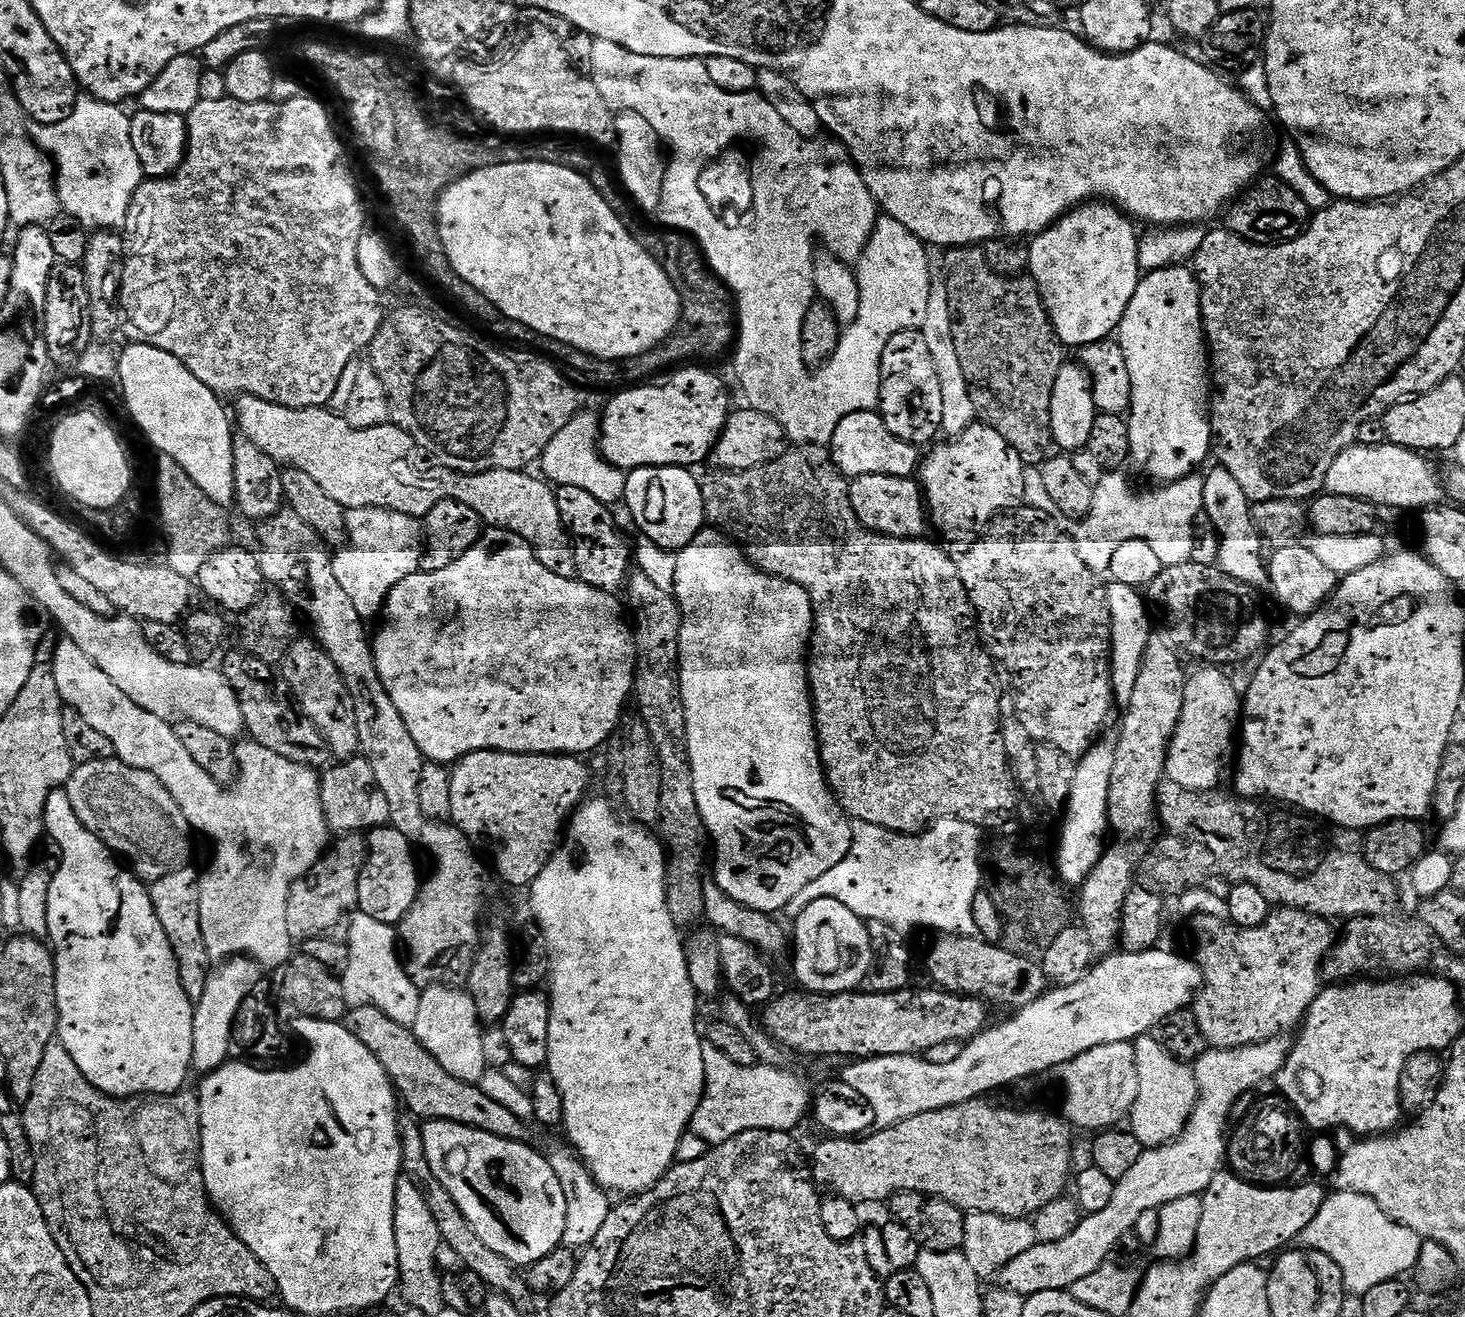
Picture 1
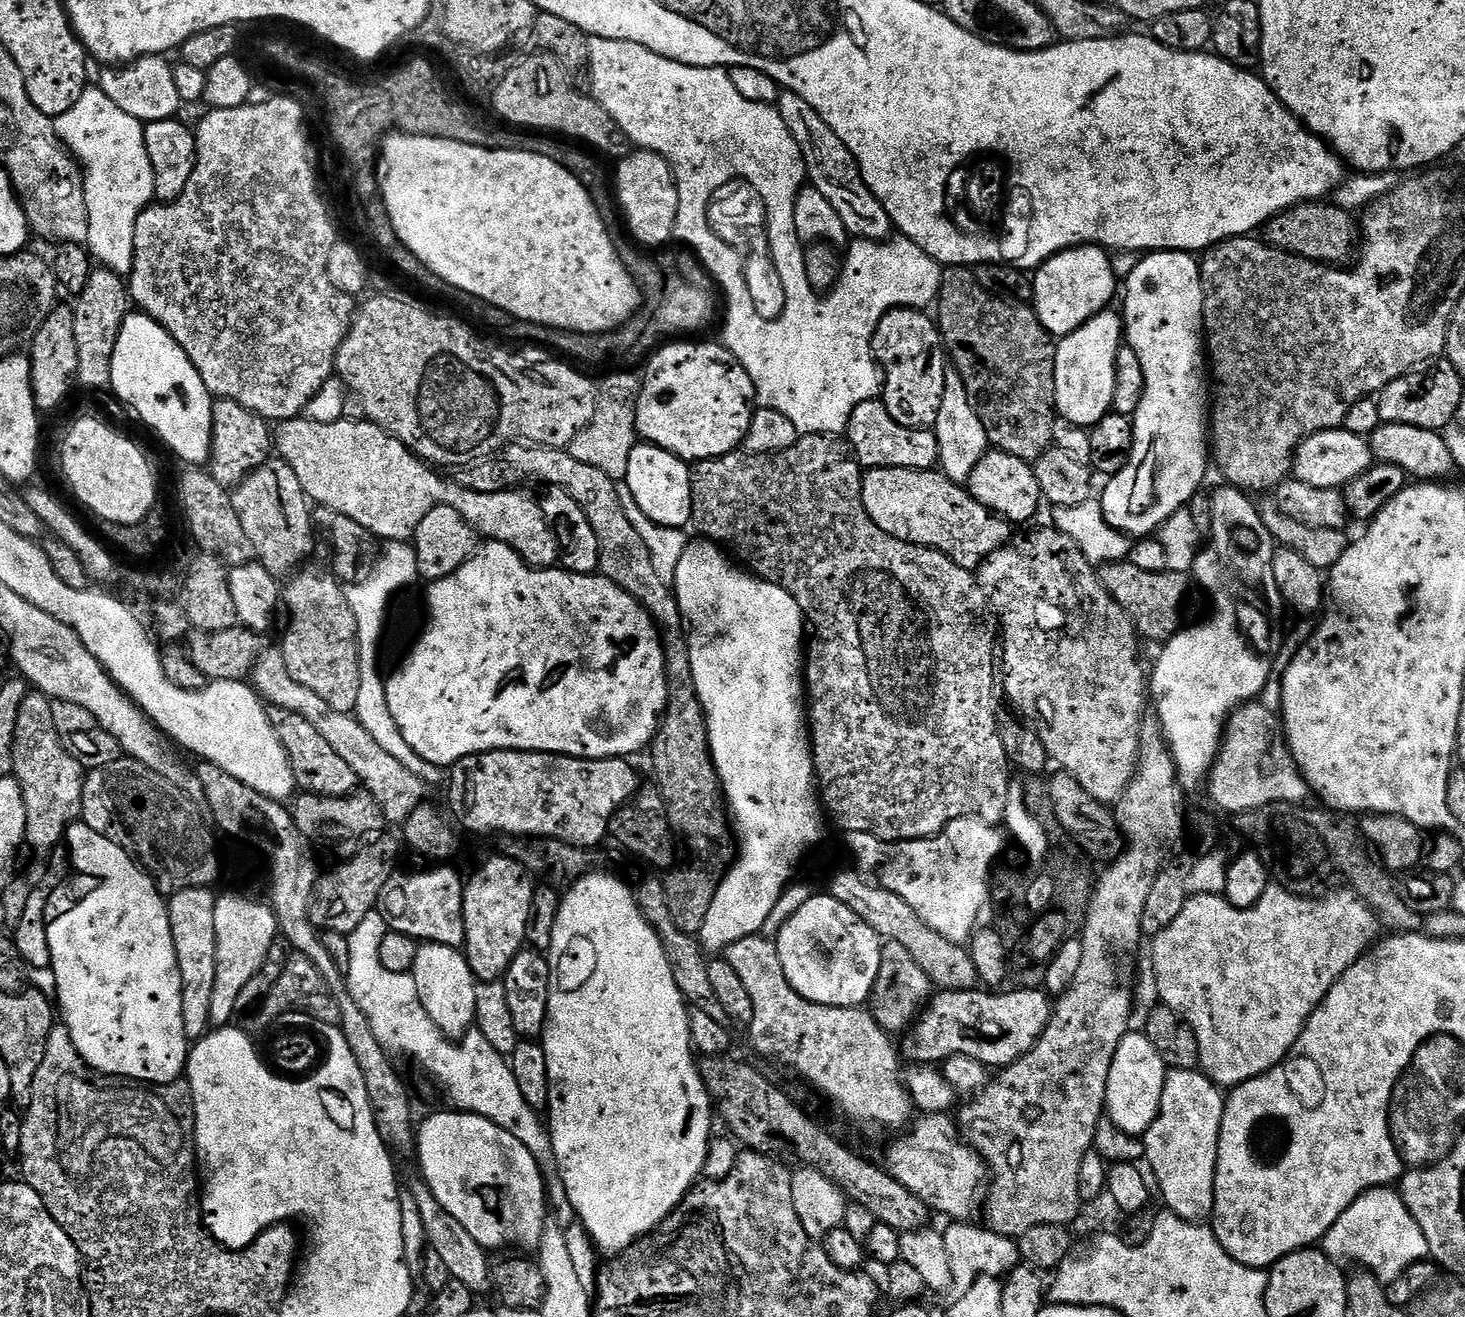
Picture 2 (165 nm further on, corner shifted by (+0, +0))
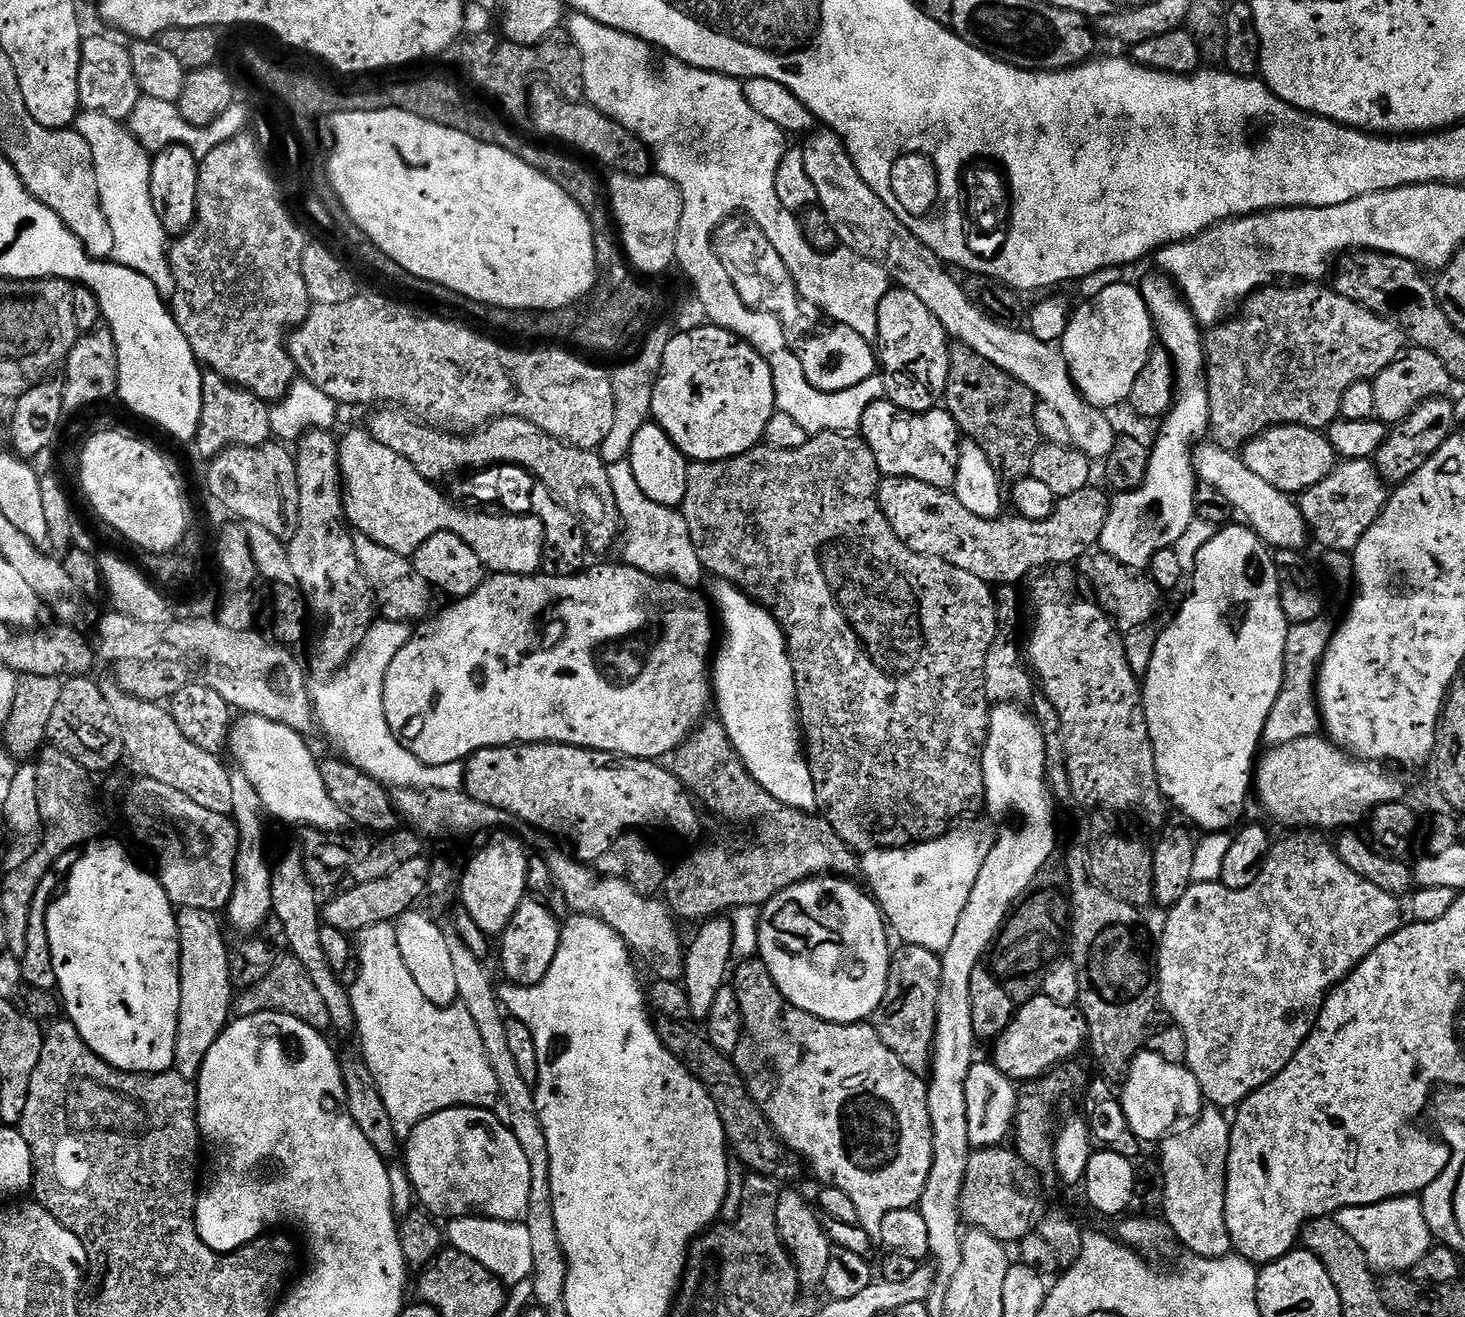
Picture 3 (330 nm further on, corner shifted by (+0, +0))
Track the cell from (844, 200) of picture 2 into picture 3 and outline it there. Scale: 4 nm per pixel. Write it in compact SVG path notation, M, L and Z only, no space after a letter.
M827 126L819 130L807 133L805 140L808 141L802 144L806 174L810 174L810 182L814 182L819 207L824 209L833 224L842 229L838 236L839 243L880 264L899 287L910 290L910 294L916 295L925 304L926 310L930 310L930 314L942 322L945 332L953 341L960 340L956 342L982 354L986 362L998 366L998 370L1006 370L1006 374L1025 384L1036 395L1037 401L1058 410L1070 432L1071 447L1086 453L1093 462L1103 461L1115 446L1118 432L1112 429L1108 421L1109 413L1088 403L1076 389L1064 353L1059 347L1055 343L1042 342L1031 330L1024 329L1023 332L1020 328L999 324L992 314L975 304L968 296L967 287L948 273L951 271L944 261L938 259L896 217L894 210L890 210L890 206L886 206L886 202L882 202L874 190L870 190L868 183L858 174L856 163L839 134Z

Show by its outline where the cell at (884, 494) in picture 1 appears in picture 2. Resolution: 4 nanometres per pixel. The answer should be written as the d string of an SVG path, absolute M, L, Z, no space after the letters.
M870 468L863 473L863 477L862 502L866 506L866 514L870 514L878 527L907 544L933 548L958 566L969 570L979 569L990 558L990 554L994 554L1013 539L1014 528L1009 521L982 506L965 485L955 484L939 470L919 472L909 468Z

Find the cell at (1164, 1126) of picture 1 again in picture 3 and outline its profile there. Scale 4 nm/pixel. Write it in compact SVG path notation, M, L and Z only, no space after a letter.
M1215 1106L1205 1107L1189 1124L1192 1125L1185 1132L1173 1131L1159 1145L1160 1172L1164 1175L1162 1216L1191 1255L1209 1260L1233 1251L1226 1230L1226 1166L1232 1125L1229 1117Z

